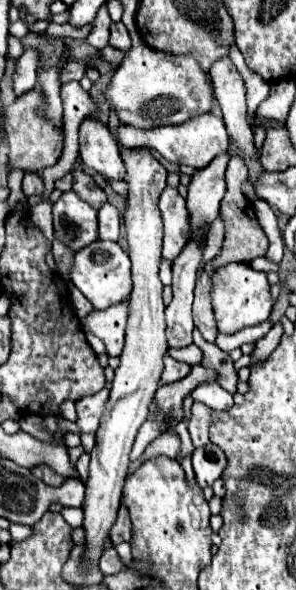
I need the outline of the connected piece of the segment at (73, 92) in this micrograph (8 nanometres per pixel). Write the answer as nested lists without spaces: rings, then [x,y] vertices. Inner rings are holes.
[[[64,82],[62,84],[62,102],[64,102],[64,150],[58,158],[56,166],[48,166],[42,172],[42,180],[46,184],[44,196],[54,190],[54,180],[68,174],[78,158],[78,128],[86,114],[94,110],[88,92],[80,86],[80,82]]]

